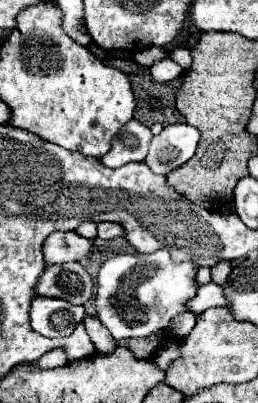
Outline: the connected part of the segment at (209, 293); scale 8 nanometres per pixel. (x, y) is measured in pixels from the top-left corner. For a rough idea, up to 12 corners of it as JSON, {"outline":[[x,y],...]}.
{"outline":[[209,281],[191,299],[191,313],[229,307],[223,287]]}

